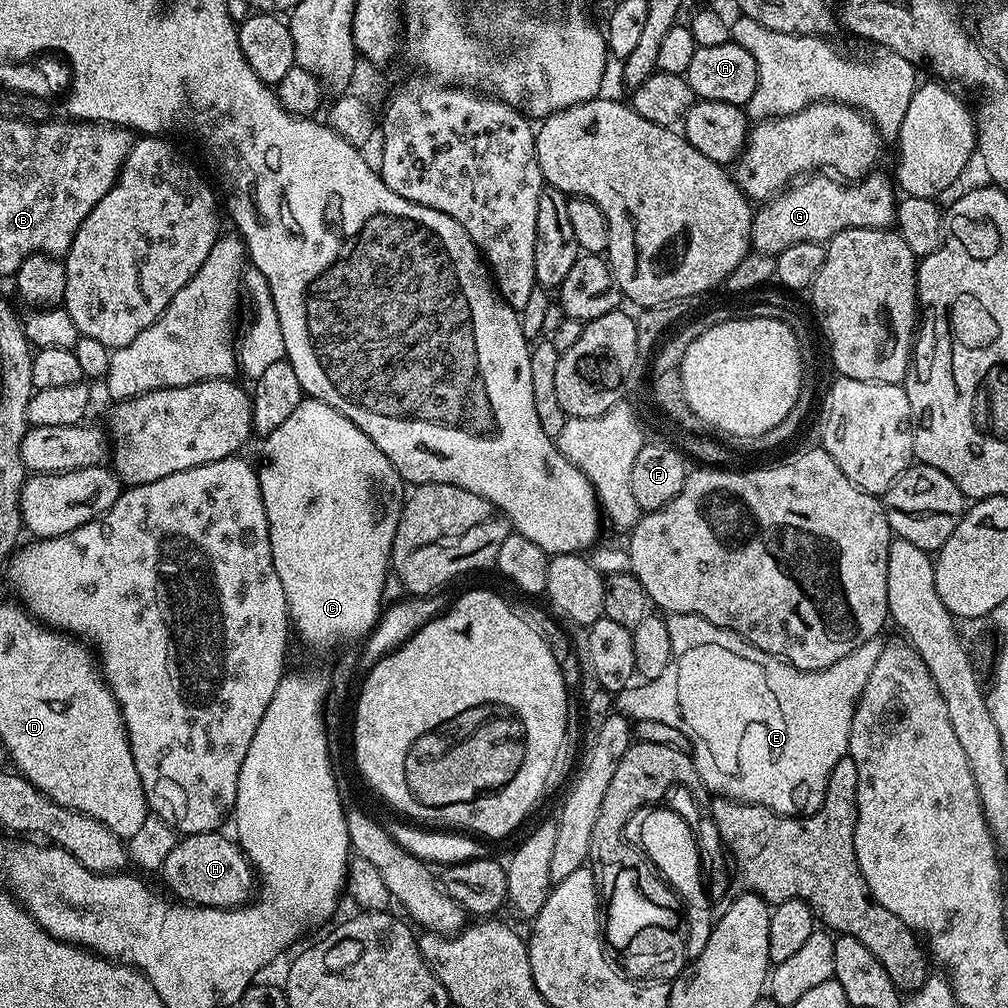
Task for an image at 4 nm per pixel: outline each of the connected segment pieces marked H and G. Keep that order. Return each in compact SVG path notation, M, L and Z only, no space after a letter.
M217 830L181 835L174 850L166 854L166 862L160 867L159 875L164 876L164 884L169 888L167 891L177 901L201 908L235 908L253 895L253 867L239 843L231 835L223 836L222 833Z
M876 170L865 176L863 180L855 182L841 182L828 174L812 174L799 182L793 183L785 188L780 195L773 196L771 200L761 203L755 209L750 232L751 251L775 257L782 250L786 250L786 246L798 246L798 242L824 244L834 234L838 234L847 228L889 227L896 218L898 192L893 181L889 177L888 180L880 173L880 170Z

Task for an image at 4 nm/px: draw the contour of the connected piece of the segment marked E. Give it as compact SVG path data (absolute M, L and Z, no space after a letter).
M673 612L667 617L667 621L672 657L669 664L666 665L666 670L662 670L662 674L658 674L658 678L644 680L640 682L640 685L637 683L635 686L626 687L621 692L615 693L615 711L634 722L654 719L655 722L669 723L670 726L678 727L687 733L691 737L691 751L694 753L700 781L709 793L716 792L712 794L720 798L739 800L741 804L760 804L764 808L769 808L771 812L779 812L781 816L797 815L801 818L811 816L822 806L828 779L834 766L838 766L838 762L848 756L848 739L852 733L852 714L866 682L870 678L870 673L874 671L874 662L878 662L879 656L882 655L886 643L885 637L879 635L870 638L870 642L862 642L862 646L858 646L858 650L850 650L850 654L846 654L846 658L838 658L838 662L834 662L834 666L826 666L822 670L813 672L803 672L789 664L787 660L781 660L778 656L771 656L758 650L738 634L706 622L706 618L701 616Z

